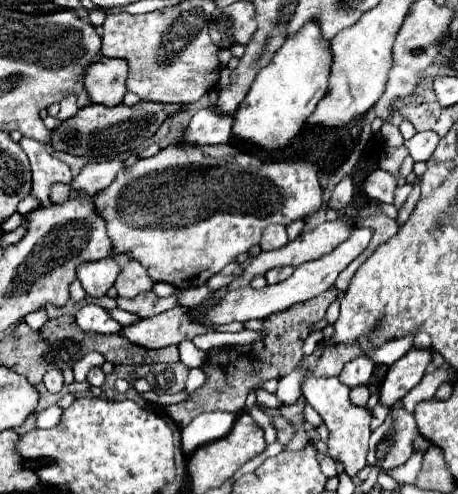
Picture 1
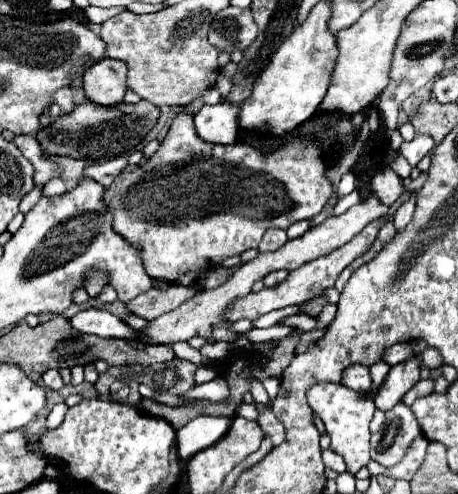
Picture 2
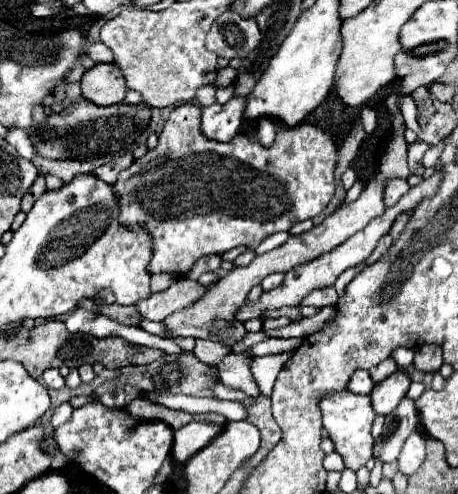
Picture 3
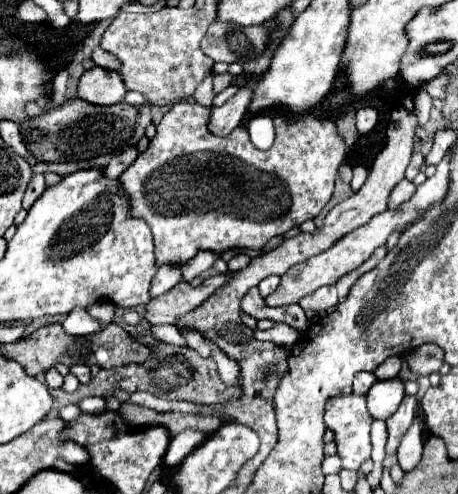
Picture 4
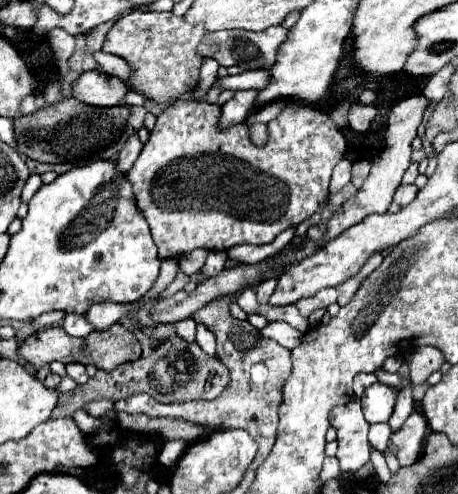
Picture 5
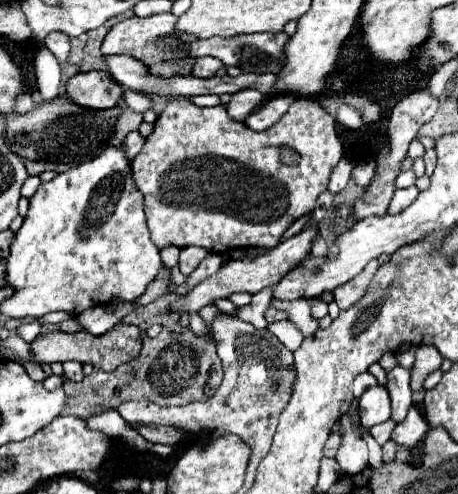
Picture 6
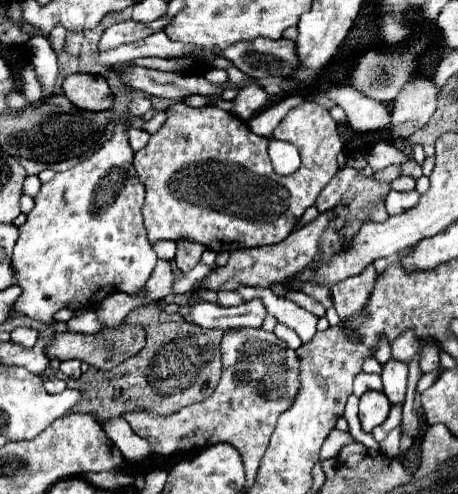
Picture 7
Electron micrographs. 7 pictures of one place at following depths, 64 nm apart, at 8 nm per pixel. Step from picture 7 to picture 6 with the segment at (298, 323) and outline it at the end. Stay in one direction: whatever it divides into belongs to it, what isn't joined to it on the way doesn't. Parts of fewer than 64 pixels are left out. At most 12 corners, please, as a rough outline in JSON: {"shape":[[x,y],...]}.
{"shape":[[270,300],[304,334],[318,330],[308,300]]}

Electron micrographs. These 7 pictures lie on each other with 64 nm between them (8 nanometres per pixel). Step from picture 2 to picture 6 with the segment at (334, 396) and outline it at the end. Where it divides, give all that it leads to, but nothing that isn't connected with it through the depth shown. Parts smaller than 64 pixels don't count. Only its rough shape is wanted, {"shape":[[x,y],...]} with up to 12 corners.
{"shape":[[358,414],[340,416],[344,438],[336,460],[344,474],[368,464],[366,442],[352,432]]}

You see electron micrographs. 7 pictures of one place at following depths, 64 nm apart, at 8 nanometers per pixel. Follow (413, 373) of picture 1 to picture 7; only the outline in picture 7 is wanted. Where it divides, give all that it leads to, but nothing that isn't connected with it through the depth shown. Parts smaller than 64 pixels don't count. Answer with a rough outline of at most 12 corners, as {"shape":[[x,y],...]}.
{"shape":[[382,392],[360,398],[360,424],[372,432],[388,418],[390,402]]}

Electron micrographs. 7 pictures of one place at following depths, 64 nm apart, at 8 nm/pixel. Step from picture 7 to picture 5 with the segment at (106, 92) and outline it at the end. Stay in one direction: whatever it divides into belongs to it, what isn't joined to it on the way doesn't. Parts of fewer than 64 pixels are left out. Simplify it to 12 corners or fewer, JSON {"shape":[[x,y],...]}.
{"shape":[[100,70],[80,74],[76,100],[102,108],[122,104],[128,86]]}

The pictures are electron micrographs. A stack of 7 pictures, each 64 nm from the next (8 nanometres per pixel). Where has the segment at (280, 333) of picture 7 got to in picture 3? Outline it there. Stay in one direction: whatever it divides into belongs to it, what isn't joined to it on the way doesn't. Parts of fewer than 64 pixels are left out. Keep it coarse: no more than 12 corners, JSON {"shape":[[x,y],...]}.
{"shape":[[264,330],[248,332],[234,352],[242,352],[254,344],[268,340]]}

